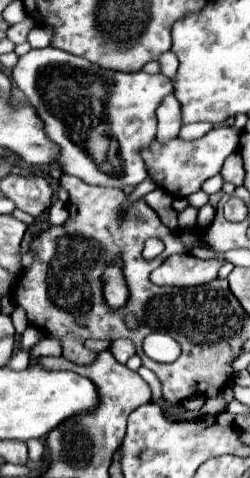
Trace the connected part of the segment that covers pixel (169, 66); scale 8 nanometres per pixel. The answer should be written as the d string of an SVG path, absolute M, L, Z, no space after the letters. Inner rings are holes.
M167 51L165 55L161 55L161 59L159 59L159 65L161 65L161 73L165 75L165 77L169 77L169 79L173 79L173 75L177 73L177 57L171 53L171 51Z

